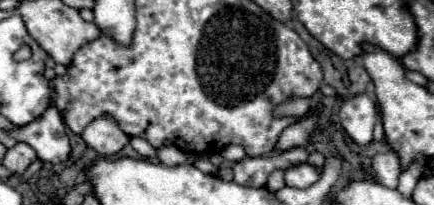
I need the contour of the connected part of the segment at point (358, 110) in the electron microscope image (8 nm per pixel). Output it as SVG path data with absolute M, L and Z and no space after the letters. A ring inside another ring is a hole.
M357 95L345 101L339 111L339 117L343 129L357 145L369 145L373 141L377 107L367 95Z

